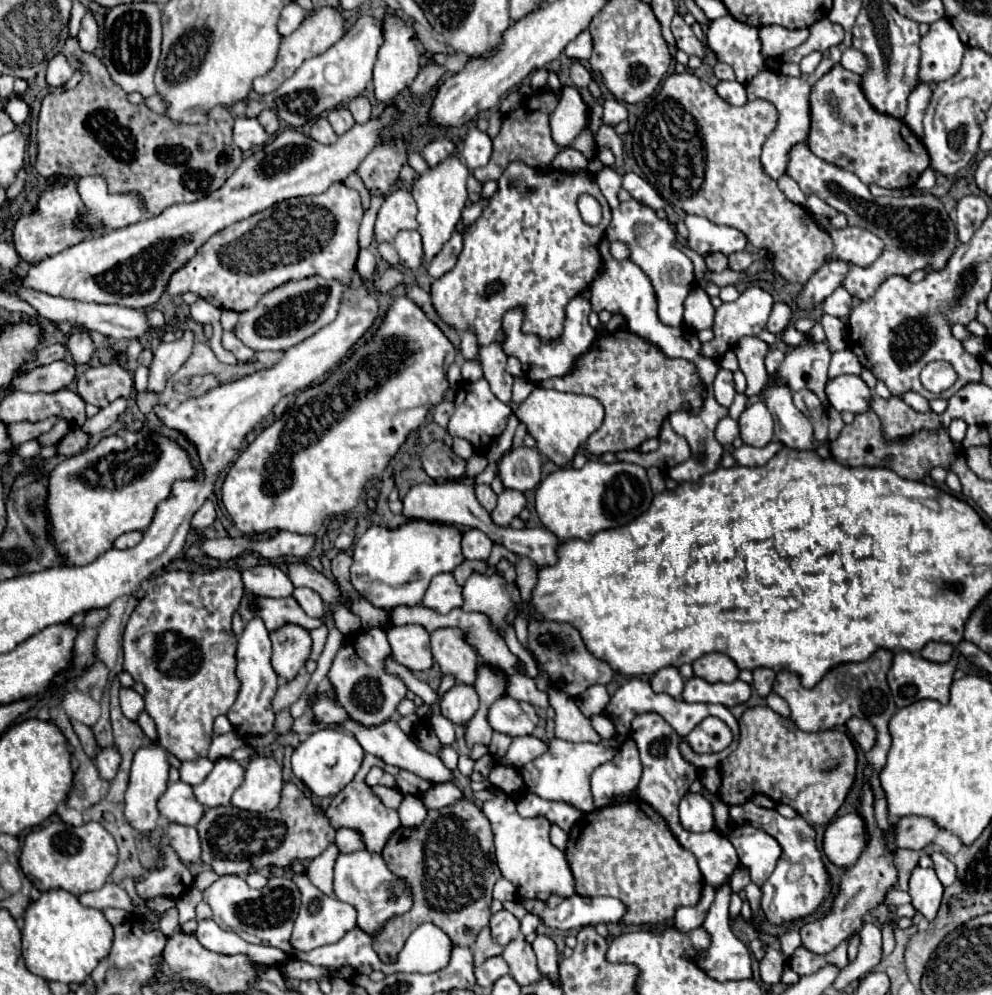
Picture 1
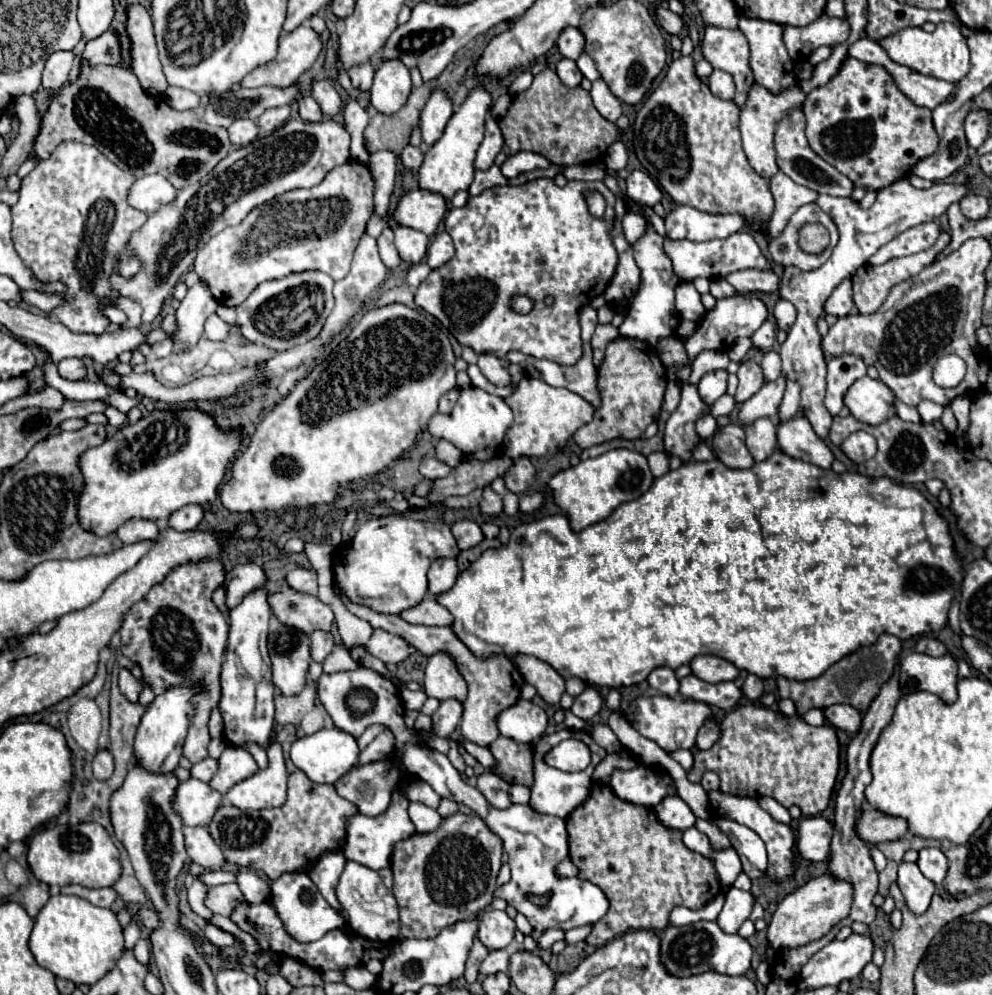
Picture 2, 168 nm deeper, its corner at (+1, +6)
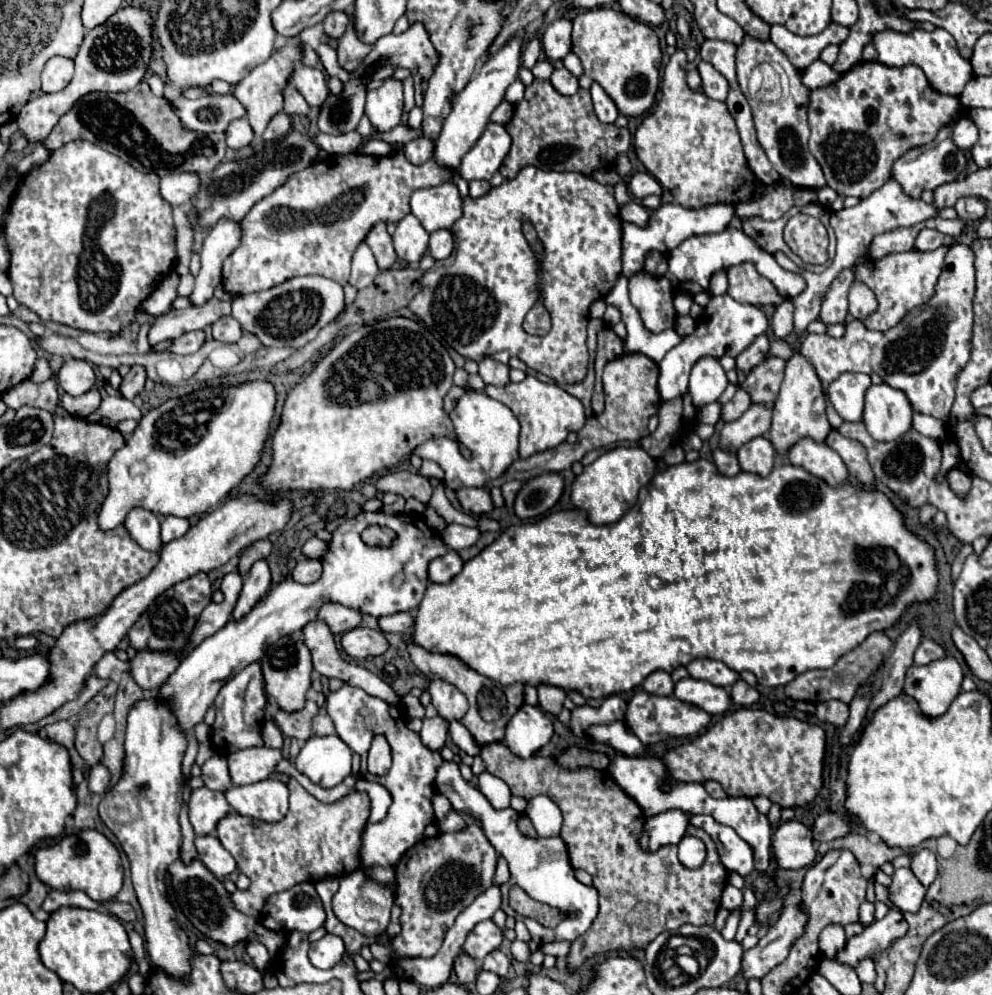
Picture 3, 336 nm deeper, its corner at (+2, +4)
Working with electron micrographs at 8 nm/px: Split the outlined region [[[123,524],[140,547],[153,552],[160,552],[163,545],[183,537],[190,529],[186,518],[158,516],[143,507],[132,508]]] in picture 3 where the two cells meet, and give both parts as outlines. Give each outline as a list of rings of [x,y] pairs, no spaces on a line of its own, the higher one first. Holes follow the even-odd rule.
[[[136,507],[128,513],[123,524],[140,547],[146,551],[161,551],[161,516],[143,507]]]
[[[174,515],[161,516],[161,542],[167,545],[183,537],[190,529],[190,523],[186,518],[176,517]]]

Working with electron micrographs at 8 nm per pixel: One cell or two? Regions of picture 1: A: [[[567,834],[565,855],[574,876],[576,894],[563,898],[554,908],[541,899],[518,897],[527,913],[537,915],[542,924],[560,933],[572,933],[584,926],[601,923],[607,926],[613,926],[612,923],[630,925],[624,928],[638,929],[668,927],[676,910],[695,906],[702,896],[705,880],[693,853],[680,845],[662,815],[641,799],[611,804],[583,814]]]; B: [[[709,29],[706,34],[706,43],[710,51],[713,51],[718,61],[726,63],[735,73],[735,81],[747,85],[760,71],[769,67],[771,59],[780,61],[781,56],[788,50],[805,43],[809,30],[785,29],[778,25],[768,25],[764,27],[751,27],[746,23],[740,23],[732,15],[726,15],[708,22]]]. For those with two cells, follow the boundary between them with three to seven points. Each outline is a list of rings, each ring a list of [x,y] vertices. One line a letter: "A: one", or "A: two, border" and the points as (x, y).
A: two, border (576, 893), (616, 897), (626, 909), (619, 922), (620, 924)
B: two, border (758, 28), (760, 54), (768, 63)

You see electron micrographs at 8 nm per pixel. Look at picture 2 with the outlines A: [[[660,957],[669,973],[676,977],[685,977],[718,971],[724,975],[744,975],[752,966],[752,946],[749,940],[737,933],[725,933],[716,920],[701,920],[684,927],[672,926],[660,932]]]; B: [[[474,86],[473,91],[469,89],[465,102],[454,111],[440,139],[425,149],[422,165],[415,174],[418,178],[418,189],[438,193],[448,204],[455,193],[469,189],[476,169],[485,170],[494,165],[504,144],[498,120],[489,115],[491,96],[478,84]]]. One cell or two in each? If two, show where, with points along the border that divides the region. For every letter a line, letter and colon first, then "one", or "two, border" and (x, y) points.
A: one
B: two, border (488, 114), (483, 124), (482, 141), (477, 146), (473, 157), (473, 167), (475, 169)

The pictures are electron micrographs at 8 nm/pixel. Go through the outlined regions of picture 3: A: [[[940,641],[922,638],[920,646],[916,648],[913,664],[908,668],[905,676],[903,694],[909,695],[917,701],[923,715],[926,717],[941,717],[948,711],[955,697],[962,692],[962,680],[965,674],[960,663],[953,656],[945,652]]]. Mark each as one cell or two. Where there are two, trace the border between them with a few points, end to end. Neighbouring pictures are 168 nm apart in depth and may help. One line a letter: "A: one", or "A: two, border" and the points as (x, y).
A: two, border (947, 655), (932, 660), (927, 664), (913, 664)

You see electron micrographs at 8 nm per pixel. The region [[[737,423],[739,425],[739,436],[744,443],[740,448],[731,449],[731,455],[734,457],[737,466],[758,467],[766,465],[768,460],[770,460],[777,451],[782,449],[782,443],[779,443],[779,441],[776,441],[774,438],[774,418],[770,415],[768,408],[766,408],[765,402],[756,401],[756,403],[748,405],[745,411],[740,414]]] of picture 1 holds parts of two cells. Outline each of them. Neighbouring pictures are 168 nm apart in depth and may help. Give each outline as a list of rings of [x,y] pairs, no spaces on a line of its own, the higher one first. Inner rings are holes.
[[[756,401],[748,405],[737,419],[739,436],[745,445],[766,447],[774,438],[774,418],[765,402]]]
[[[772,440],[766,447],[756,448],[750,445],[742,445],[740,448],[731,449],[731,455],[734,457],[737,466],[758,467],[766,465],[768,460],[773,457],[777,451],[782,449],[782,443]]]

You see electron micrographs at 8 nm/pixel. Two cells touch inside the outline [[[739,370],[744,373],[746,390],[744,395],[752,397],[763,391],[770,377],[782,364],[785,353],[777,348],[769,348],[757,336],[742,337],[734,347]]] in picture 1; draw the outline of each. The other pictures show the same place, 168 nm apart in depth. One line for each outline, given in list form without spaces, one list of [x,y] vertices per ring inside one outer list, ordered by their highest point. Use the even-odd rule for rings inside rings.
[[[757,336],[742,337],[734,347],[739,370],[744,373],[746,379],[746,390],[744,395],[752,397],[763,391],[770,376],[765,366],[765,357],[769,346]]]
[[[769,348],[765,357],[765,366],[770,377],[779,369],[784,358],[785,353],[782,353],[777,348]]]

